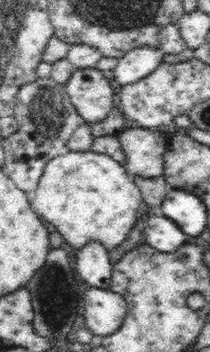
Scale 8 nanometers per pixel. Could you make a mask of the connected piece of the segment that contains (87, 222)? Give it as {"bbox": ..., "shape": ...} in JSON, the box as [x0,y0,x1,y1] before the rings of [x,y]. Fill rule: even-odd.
{"bbox":[31,151,141,251],"shape":[[[88,151],[68,152],[46,163],[31,204],[33,212],[56,226],[67,249],[98,241],[110,251],[126,240],[136,225],[141,201],[140,189],[122,163],[107,153]]]}

